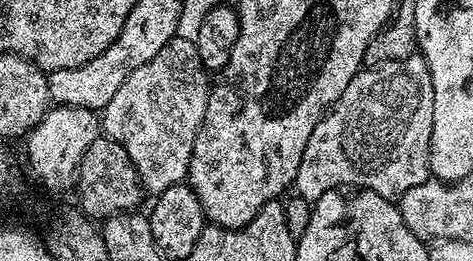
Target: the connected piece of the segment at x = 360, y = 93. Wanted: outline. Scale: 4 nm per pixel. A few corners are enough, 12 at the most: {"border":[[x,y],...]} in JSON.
{"border":[[421,53],[359,70],[293,185],[391,200],[431,177]]}

